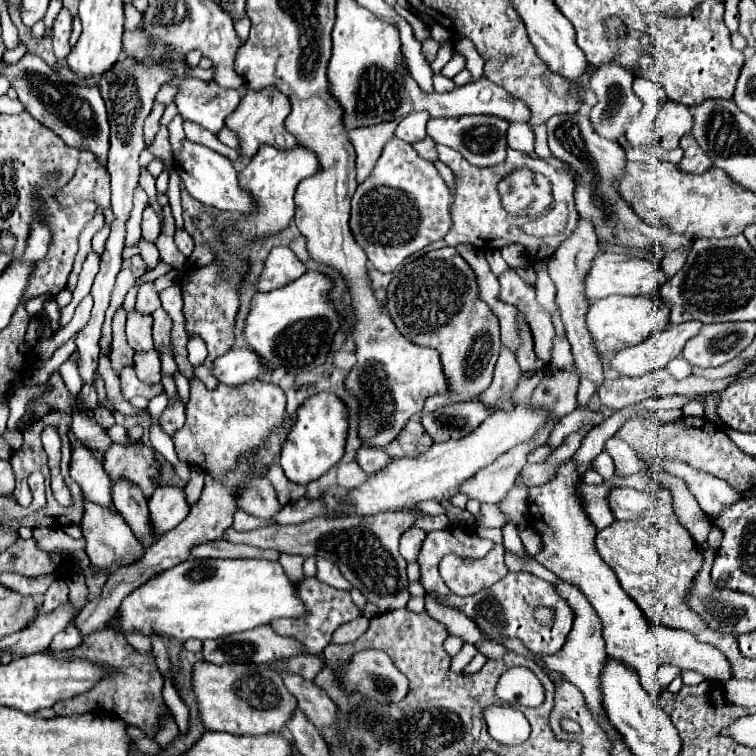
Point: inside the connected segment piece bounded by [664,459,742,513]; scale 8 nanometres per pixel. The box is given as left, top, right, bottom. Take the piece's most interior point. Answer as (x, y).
(713, 494)

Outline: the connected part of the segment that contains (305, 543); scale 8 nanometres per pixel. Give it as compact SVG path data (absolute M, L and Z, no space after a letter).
M378 513L374 517L316 517L300 525L270 525L254 531L238 533L228 529L224 539L232 543L244 543L262 549L278 549L282 553L294 555L320 555L336 563L342 575L356 587L370 603L374 603L382 613L406 607L408 575L406 561L400 559L398 539L414 523L414 513Z

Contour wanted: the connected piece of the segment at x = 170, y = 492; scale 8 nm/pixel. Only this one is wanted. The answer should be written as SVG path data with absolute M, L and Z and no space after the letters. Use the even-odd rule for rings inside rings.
M178 485L158 487L148 501L148 507L156 535L174 529L186 517L186 513L190 513L190 503L186 501L184 487Z

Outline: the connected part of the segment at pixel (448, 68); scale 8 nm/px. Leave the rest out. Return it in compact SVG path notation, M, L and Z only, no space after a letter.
M454 51L452 59L444 65L442 73L444 73L446 77L452 79L452 77L455 77L462 69L464 69L464 67L466 67L466 59L464 59L458 51Z

